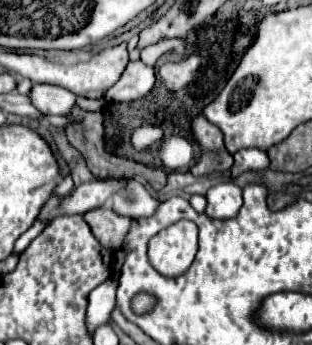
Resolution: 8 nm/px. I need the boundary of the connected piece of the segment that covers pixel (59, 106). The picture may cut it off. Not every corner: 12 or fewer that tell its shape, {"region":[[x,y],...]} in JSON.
{"region":[[35,84],[31,102],[43,114],[69,114],[77,96]]}

